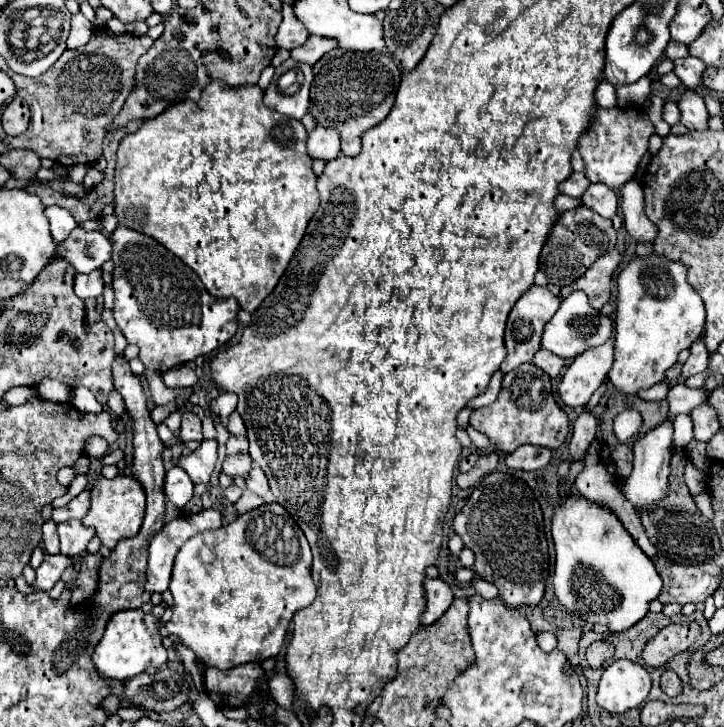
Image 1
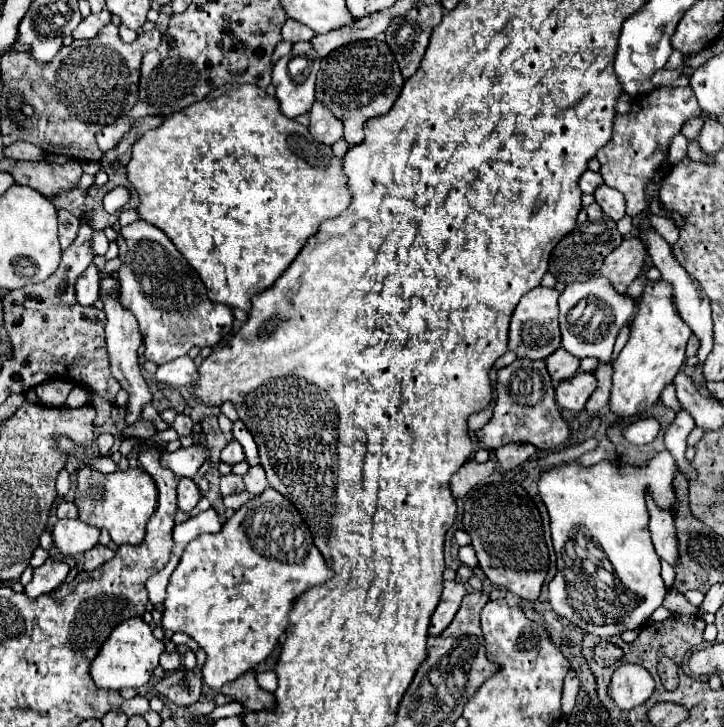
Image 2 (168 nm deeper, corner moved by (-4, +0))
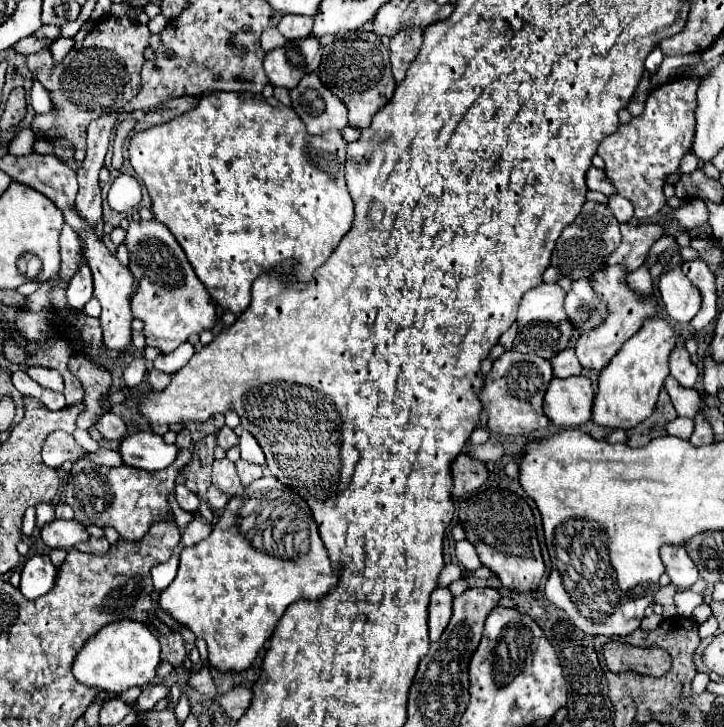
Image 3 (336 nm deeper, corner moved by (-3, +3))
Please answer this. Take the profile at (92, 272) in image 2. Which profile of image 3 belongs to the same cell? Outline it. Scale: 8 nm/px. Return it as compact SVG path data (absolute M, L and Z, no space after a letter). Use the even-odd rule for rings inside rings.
M86 263L80 265L78 273L68 283L66 297L68 297L68 307L74 311L80 311L92 299L92 271Z

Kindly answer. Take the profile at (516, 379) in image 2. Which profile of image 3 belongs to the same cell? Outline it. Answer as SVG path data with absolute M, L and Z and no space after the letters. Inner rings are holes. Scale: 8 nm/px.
M506 351L502 353L494 365L488 377L484 379L484 389L480 393L480 399L484 401L484 409L488 411L488 431L492 435L528 435L532 431L546 429L550 425L550 419L544 415L542 403L546 387L552 379L552 367L550 361L534 355L534 353L518 353L518 351Z

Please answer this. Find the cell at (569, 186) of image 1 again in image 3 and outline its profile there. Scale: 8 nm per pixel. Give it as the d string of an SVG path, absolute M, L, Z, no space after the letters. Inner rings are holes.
M590 167L590 171L586 173L586 185L588 185L588 189L600 191L600 193L604 193L604 195L614 195L614 193L616 193L616 189L610 187L610 181L608 181L604 169Z

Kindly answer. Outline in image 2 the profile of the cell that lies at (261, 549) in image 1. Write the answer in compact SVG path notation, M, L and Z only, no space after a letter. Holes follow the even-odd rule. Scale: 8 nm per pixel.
M267 488L235 510L219 534L201 534L189 542L169 580L161 622L167 630L189 634L207 652L203 680L219 690L273 652L293 602L331 576L297 508Z

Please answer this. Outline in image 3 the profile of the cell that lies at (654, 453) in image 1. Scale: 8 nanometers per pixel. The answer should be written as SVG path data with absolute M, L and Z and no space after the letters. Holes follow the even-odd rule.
M662 545L660 557L666 573L672 579L672 585L676 585L678 591L684 591L698 581L698 569L692 565L684 545Z

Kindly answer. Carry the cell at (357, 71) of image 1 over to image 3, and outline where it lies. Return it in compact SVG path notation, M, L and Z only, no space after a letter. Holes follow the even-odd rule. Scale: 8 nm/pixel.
M348 31L346 35L324 35L322 39L322 65L318 67L320 81L326 81L326 87L348 107L348 125L354 129L366 129L378 109L382 109L396 89L396 81L390 71L390 59L388 49L382 45L380 39L374 39L374 33L364 31Z

